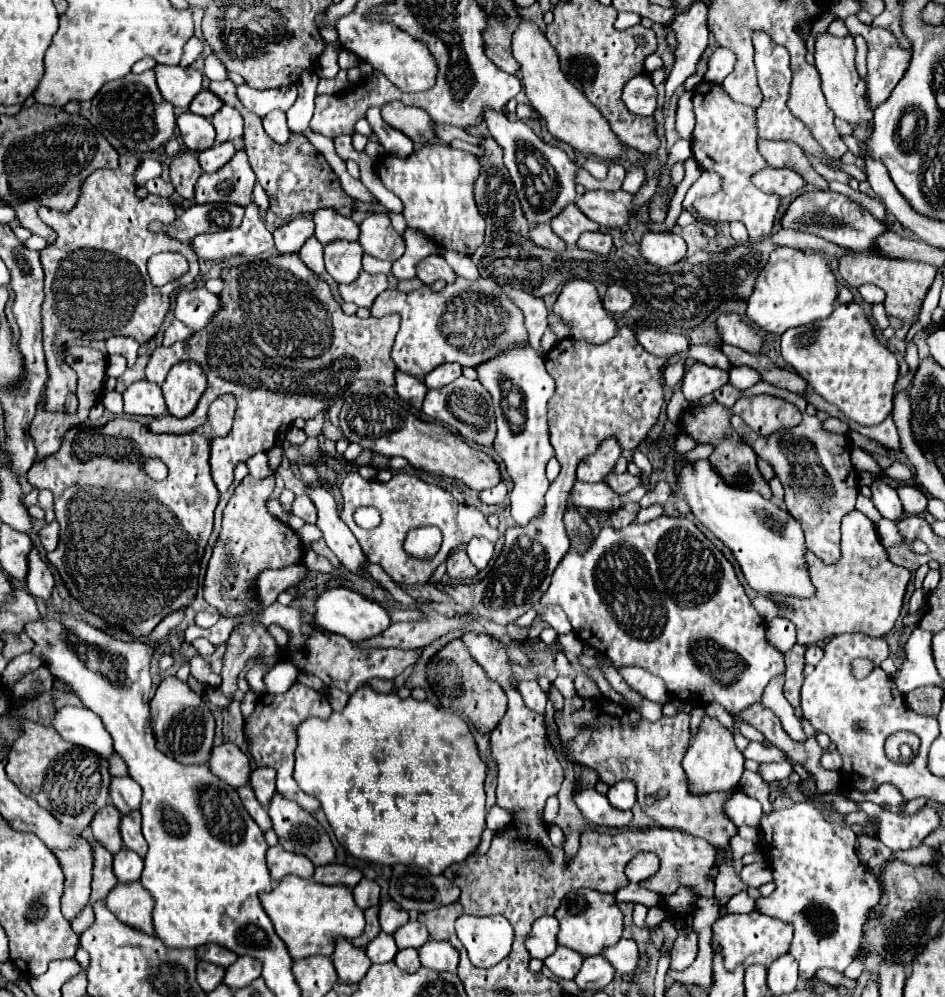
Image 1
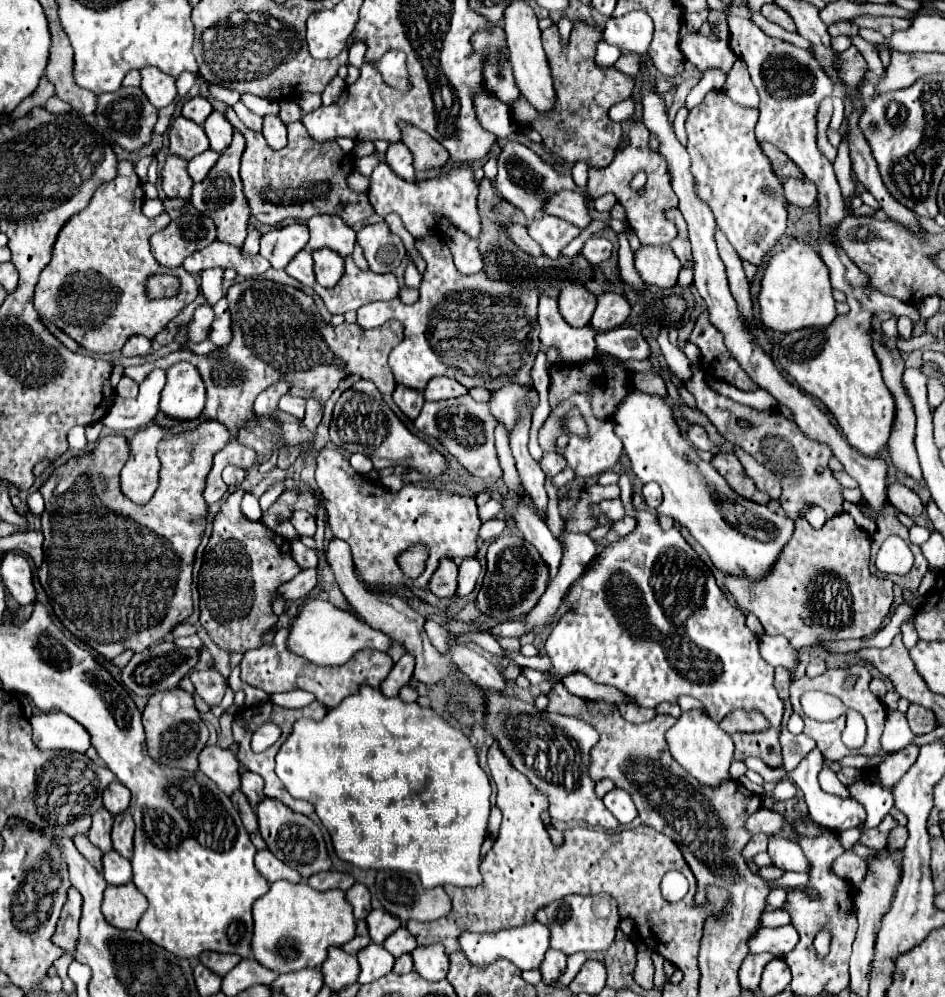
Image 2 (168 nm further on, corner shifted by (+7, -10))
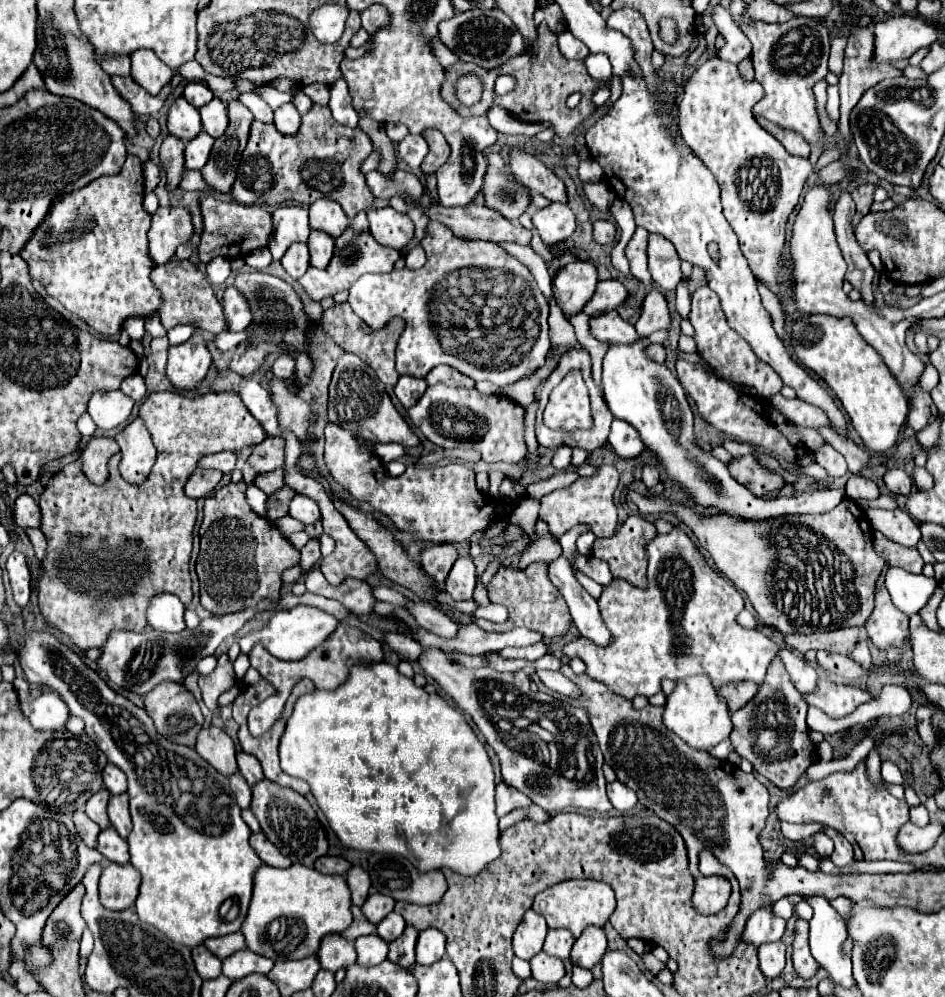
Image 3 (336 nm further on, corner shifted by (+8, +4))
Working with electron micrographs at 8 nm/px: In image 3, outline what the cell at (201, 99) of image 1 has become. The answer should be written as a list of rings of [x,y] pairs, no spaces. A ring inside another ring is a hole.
[[[187,83],[185,91],[183,91],[183,97],[191,105],[195,105],[199,109],[199,107],[207,105],[213,99],[213,93],[211,93],[211,89],[205,83]]]

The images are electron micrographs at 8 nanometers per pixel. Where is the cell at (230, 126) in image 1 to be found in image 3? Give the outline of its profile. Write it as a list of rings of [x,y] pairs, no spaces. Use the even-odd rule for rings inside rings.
[[[213,97],[213,101],[209,101],[207,105],[203,105],[201,109],[201,123],[203,123],[203,131],[211,137],[221,137],[227,129],[227,107],[219,97]]]

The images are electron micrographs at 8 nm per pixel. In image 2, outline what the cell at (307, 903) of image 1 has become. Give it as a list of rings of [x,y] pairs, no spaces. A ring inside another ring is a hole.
[[[274,881],[270,891],[254,903],[252,913],[254,959],[278,975],[304,967],[320,967],[326,959],[326,949],[332,945],[342,947],[354,939],[356,931],[352,907],[344,899],[344,893],[336,889],[320,893],[308,887],[308,883],[294,885],[290,881]]]

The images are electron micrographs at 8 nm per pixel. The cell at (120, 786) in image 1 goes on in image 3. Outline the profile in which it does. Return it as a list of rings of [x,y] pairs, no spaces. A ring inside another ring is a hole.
[[[107,763],[105,769],[103,769],[103,783],[105,783],[105,787],[109,789],[111,795],[121,795],[123,791],[127,791],[125,773],[119,767],[111,765],[111,763]]]

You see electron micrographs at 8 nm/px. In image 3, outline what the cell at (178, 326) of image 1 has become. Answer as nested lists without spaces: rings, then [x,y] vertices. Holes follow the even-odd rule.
[[[249,329],[241,331],[241,333],[219,333],[219,335],[215,335],[215,345],[223,353],[229,353],[231,349],[235,349],[239,345],[239,341],[245,341],[247,337],[249,337]]]

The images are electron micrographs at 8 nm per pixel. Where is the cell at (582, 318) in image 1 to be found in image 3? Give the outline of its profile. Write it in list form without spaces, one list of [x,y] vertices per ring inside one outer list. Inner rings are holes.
[[[573,261],[559,269],[553,277],[553,295],[565,315],[583,309],[583,305],[593,297],[597,281],[597,269],[589,261]]]

